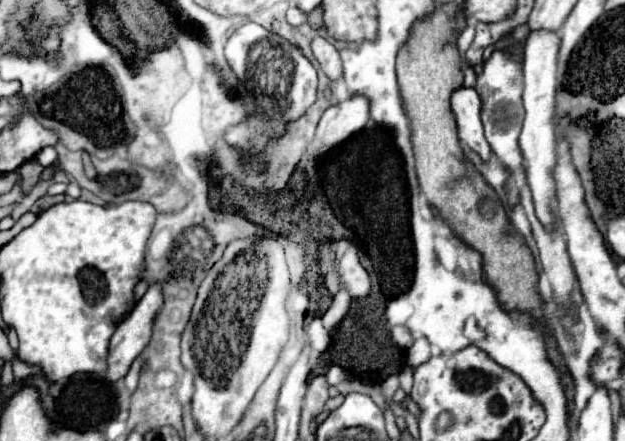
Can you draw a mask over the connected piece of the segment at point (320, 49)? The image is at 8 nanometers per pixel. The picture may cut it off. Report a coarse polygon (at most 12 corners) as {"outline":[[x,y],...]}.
{"outline":[[323,37],[313,39],[313,55],[331,81],[343,77],[339,51]]}

